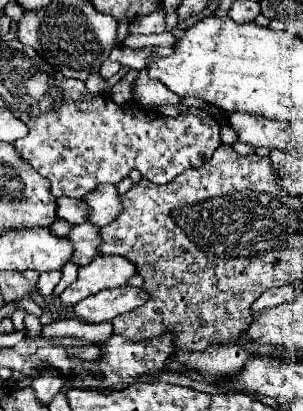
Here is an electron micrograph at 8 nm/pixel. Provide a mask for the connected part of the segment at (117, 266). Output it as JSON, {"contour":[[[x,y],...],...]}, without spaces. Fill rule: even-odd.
{"contour":[[[98,255],[92,263],[80,267],[76,283],[66,287],[60,295],[64,305],[76,305],[80,299],[94,295],[102,289],[114,289],[126,285],[136,275],[136,267],[124,257]]]}

